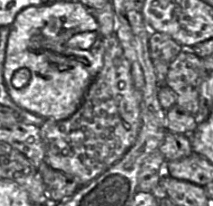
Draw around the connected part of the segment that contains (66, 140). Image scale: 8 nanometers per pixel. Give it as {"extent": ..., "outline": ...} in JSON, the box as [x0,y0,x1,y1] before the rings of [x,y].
{"extent":[40,34,141,186],"outline":[[[116,34],[103,37],[104,65],[76,111],[66,120],[46,119],[40,126],[46,163],[53,169],[77,177],[82,186],[96,179],[135,144],[140,127],[141,93],[136,89],[131,64]]]}

